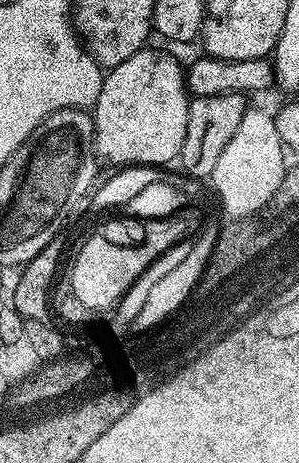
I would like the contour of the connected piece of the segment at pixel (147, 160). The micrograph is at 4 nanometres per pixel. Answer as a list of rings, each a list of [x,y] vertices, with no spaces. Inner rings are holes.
[[[146,46],[141,51],[131,54],[127,62],[108,69],[104,73],[99,90],[99,98],[94,102],[93,147],[102,161],[113,166],[166,166],[181,155],[183,138],[187,138],[187,110],[191,93],[185,83],[185,72],[169,56],[161,52],[152,52]]]

